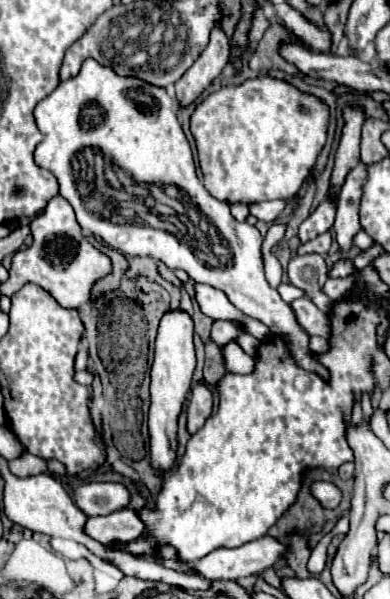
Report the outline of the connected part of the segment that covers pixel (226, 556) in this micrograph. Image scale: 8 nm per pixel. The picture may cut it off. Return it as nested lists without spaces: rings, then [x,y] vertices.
[[[265,535],[237,549],[215,549],[213,553],[209,553],[209,557],[203,557],[201,561],[189,565],[189,569],[211,581],[213,579],[237,581],[239,577],[259,575],[267,567],[273,567],[281,559],[283,551],[285,545]]]

